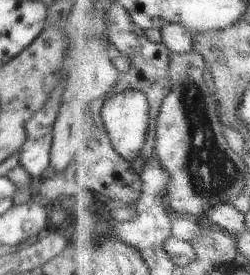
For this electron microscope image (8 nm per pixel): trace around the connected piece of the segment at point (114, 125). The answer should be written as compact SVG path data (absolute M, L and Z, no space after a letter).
M127 90L107 100L102 114L113 145L128 160L140 158L150 138L151 107L145 92Z

